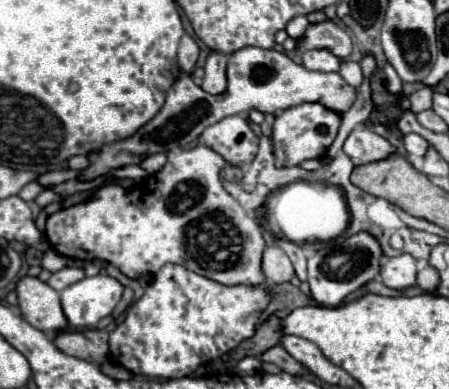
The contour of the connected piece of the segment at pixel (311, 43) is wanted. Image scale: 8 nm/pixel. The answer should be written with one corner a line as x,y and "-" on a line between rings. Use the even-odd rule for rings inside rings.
332,20
308,24
306,32
308,32
308,48
324,48
342,60
348,58
348,54
352,52
350,36

